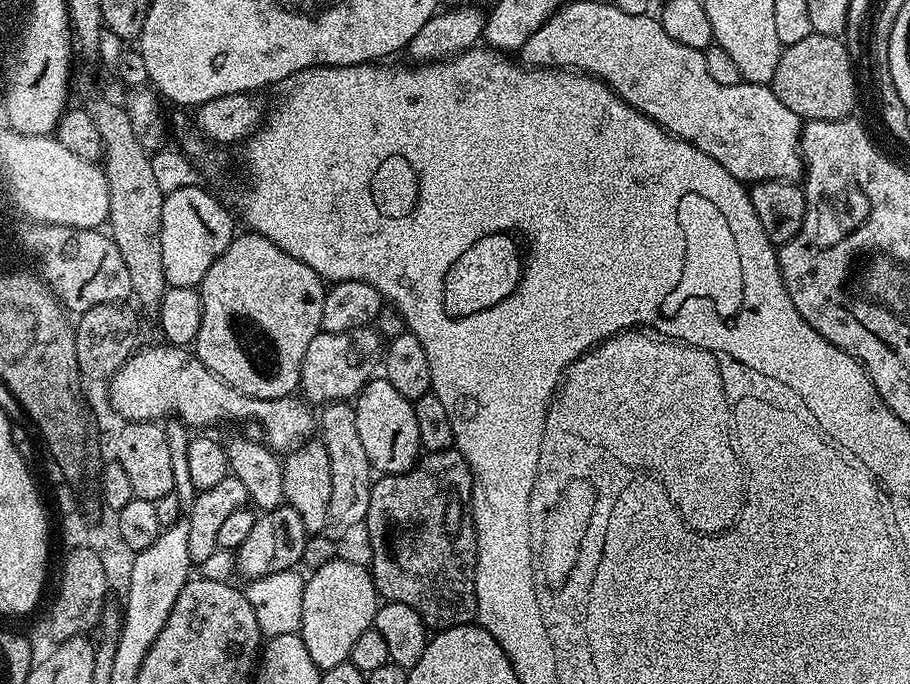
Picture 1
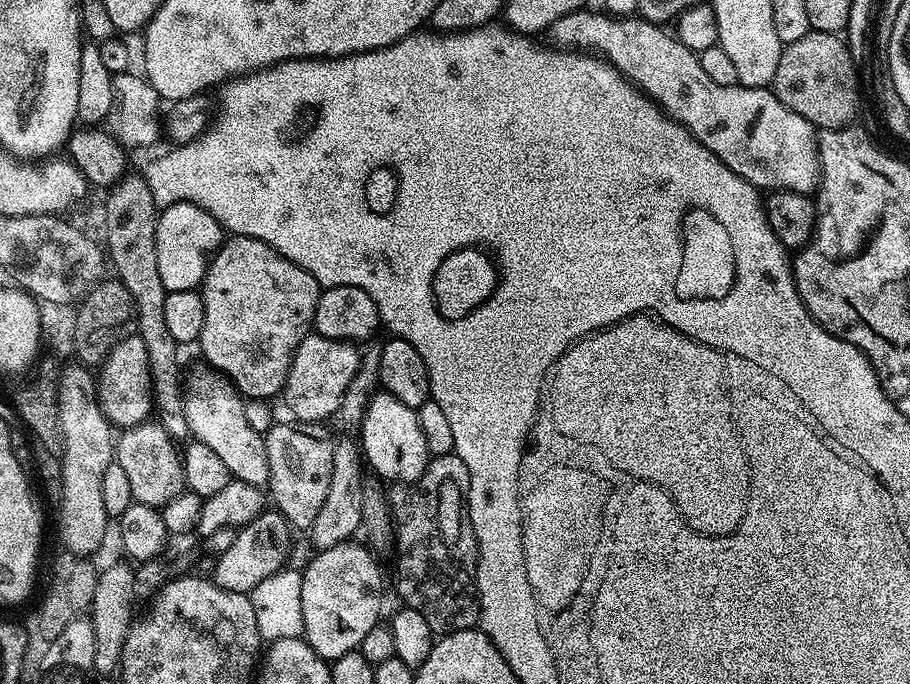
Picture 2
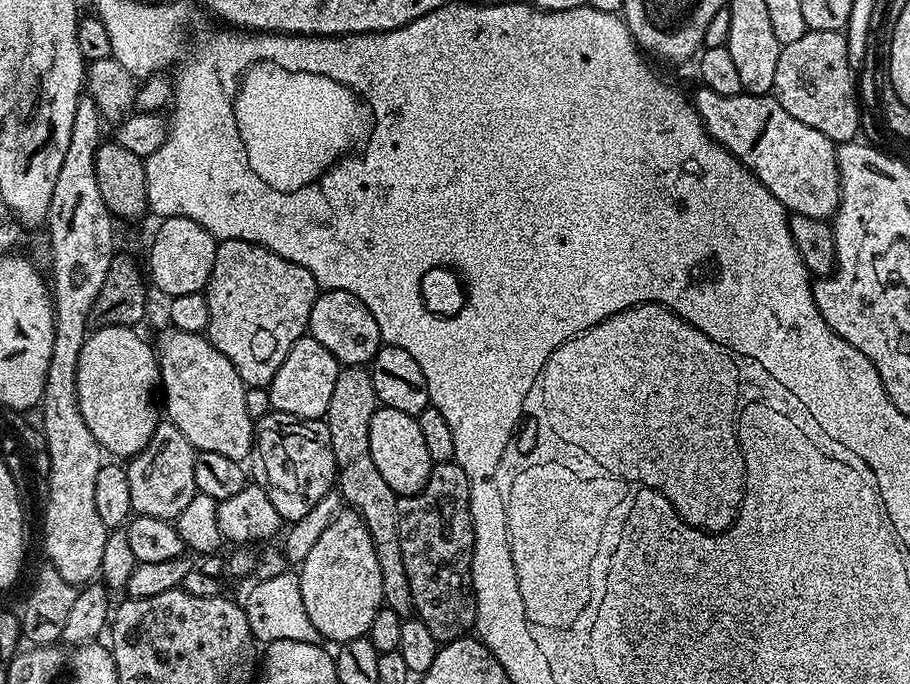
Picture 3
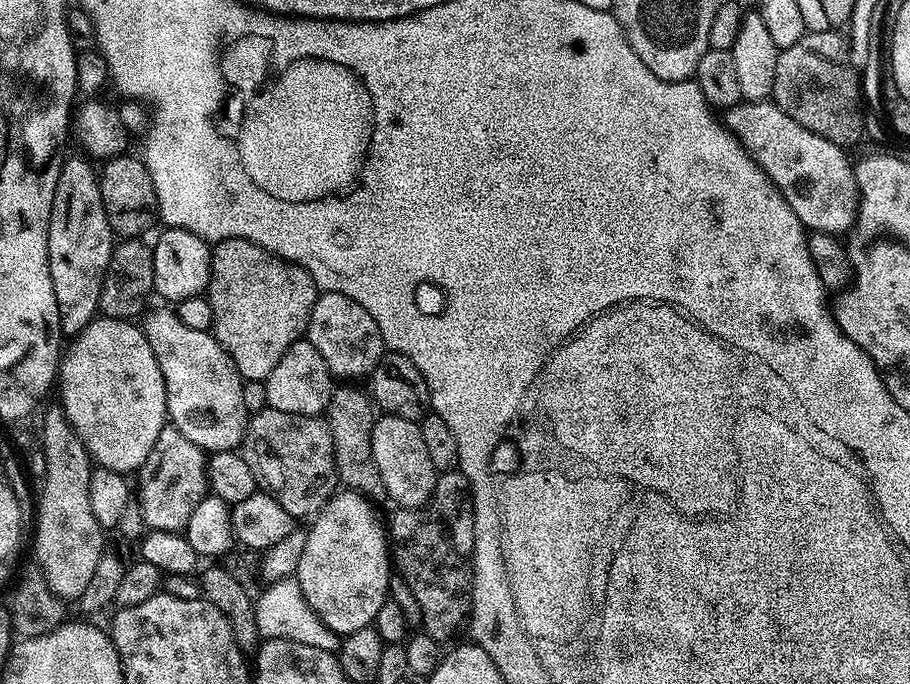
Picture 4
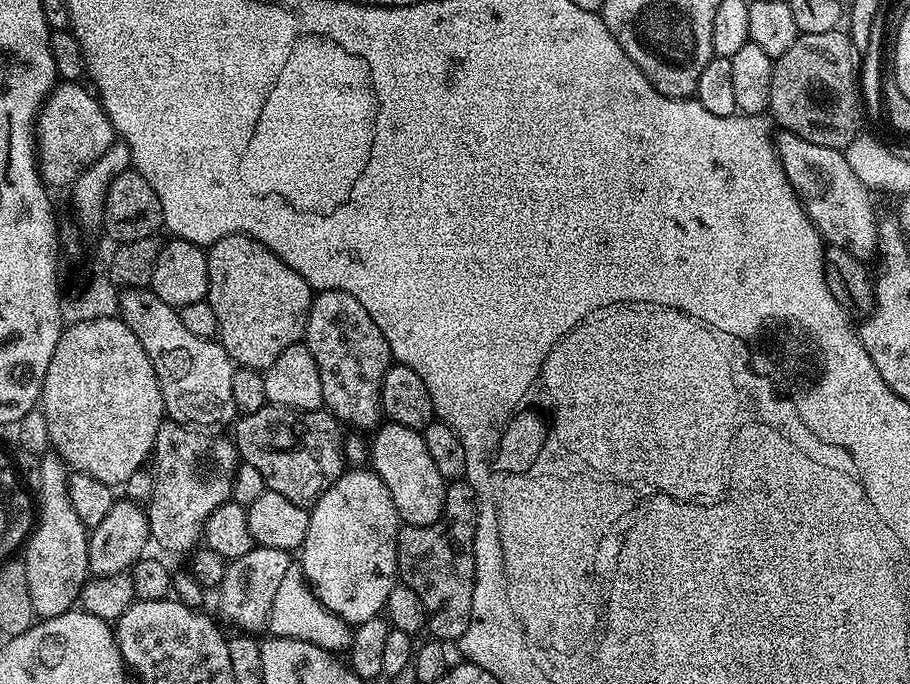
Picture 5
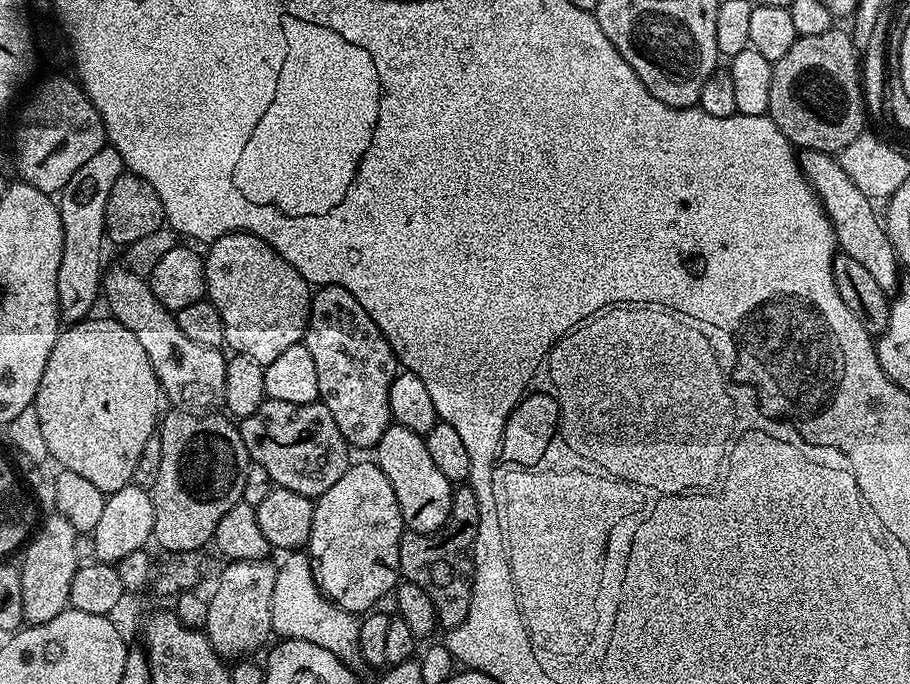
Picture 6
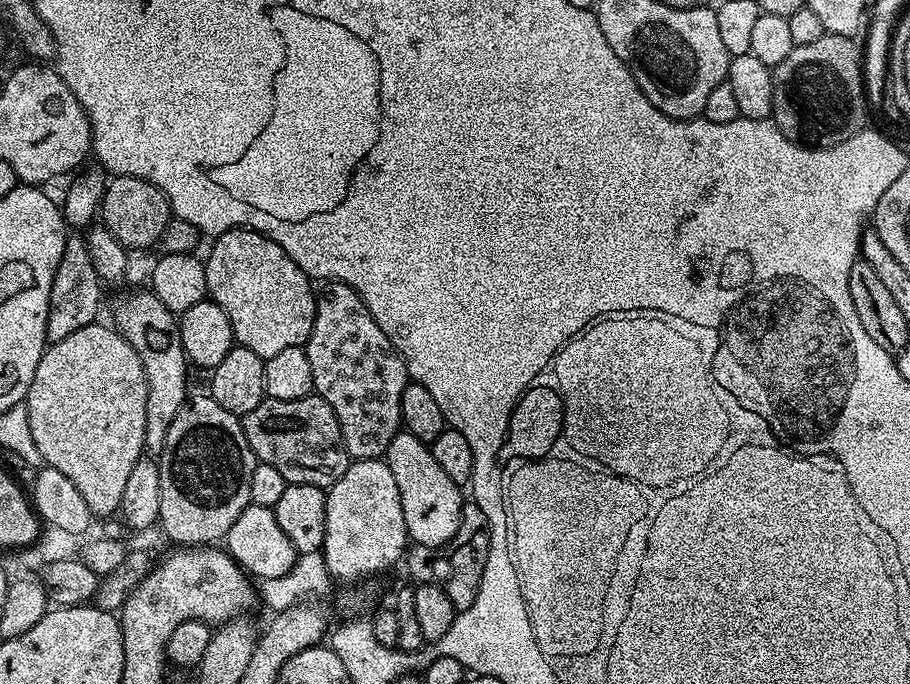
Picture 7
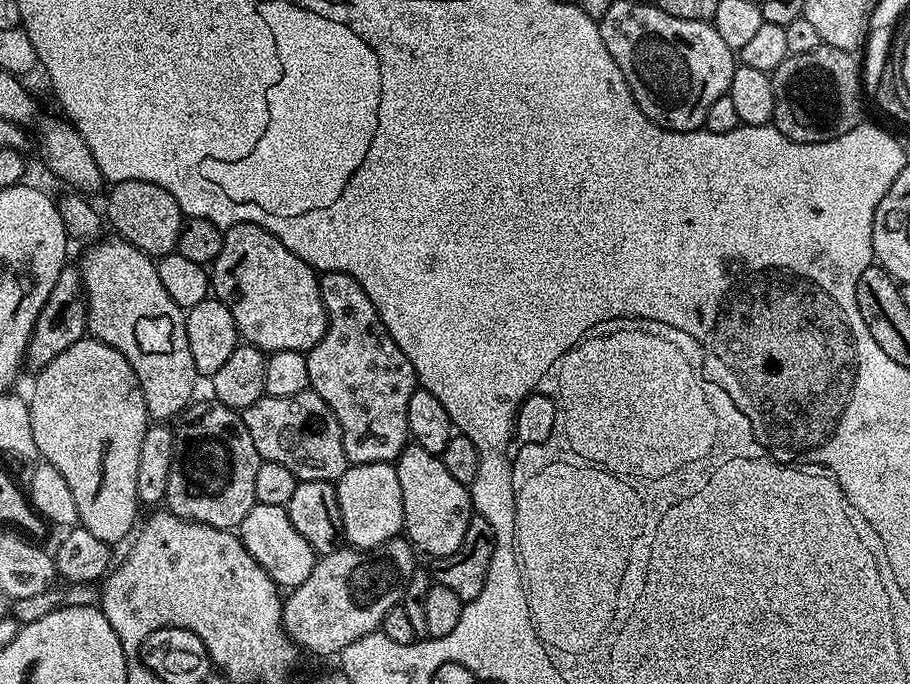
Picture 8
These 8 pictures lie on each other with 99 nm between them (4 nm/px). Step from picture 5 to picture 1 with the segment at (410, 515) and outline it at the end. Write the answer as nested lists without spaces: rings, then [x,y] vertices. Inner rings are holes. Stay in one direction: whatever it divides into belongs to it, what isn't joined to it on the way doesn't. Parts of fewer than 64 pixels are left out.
[[[373,378],[355,397],[358,438],[366,450],[366,458],[377,473],[385,476],[409,472],[422,455],[418,438],[418,421],[414,419],[413,401],[402,398],[394,386],[383,378]]]

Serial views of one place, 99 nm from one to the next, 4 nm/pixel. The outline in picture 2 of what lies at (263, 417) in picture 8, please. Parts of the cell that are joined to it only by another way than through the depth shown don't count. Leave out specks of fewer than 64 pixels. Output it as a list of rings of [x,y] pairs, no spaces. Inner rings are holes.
[[[291,422],[292,424],[273,423],[267,432],[263,433],[268,459],[267,491],[274,503],[275,511],[279,512],[293,529],[311,529],[314,518],[318,518],[318,510],[322,510],[322,502],[326,502],[326,490],[330,490],[330,478],[334,470],[334,450],[337,441],[332,440],[330,433],[320,422]]]

